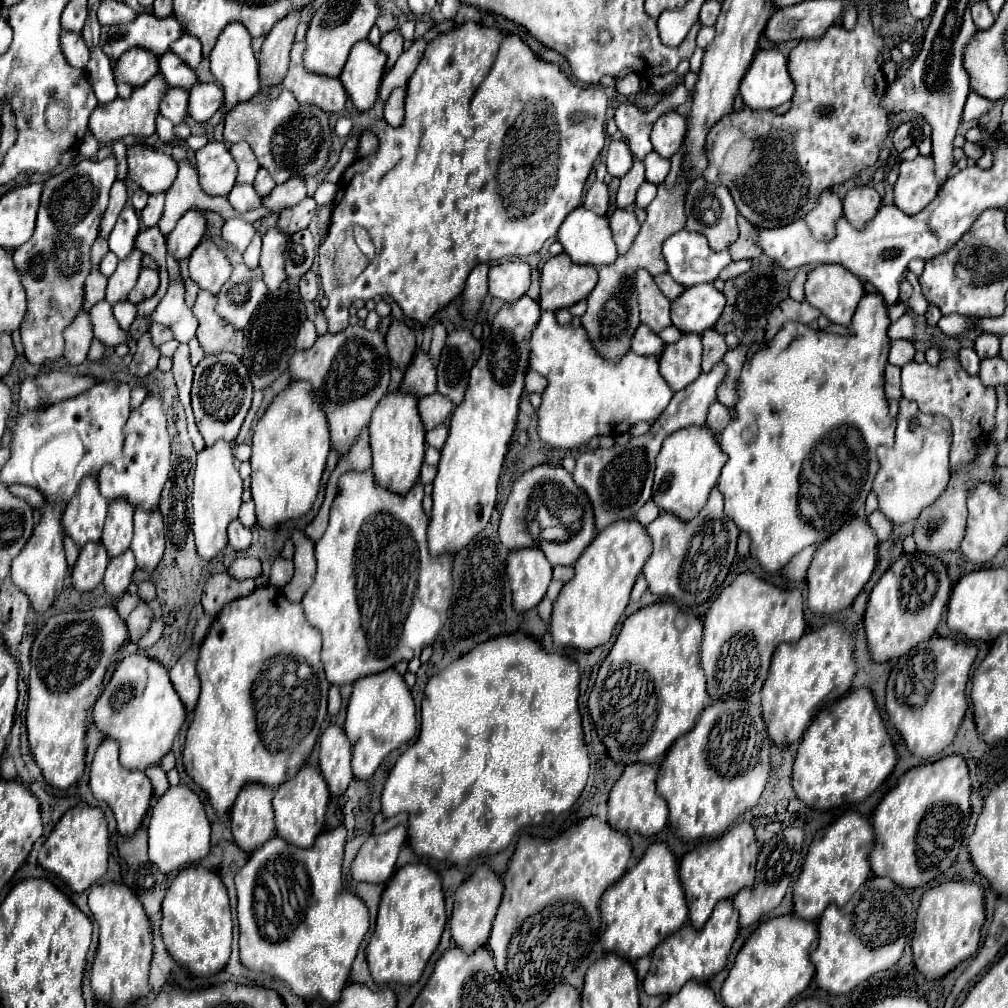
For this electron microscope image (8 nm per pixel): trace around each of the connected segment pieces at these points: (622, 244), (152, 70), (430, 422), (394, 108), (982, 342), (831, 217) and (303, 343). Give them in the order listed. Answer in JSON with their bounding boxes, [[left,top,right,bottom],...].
[[610,209,640,253],[112,47,160,87],[418,393,454,429],[384,89,406,125],[974,333,1000,359],[804,191,842,239],[296,321,318,349]]

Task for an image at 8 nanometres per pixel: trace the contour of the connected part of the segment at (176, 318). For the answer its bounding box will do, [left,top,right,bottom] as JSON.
[150,277,198,343]

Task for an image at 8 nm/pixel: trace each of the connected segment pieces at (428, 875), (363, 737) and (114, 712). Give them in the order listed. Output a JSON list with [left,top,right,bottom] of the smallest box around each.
[[366,863,446,985],[344,667,416,779],[92,653,186,771]]

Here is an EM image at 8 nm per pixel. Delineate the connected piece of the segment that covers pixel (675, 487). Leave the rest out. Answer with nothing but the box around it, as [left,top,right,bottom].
[652,425,726,521]

